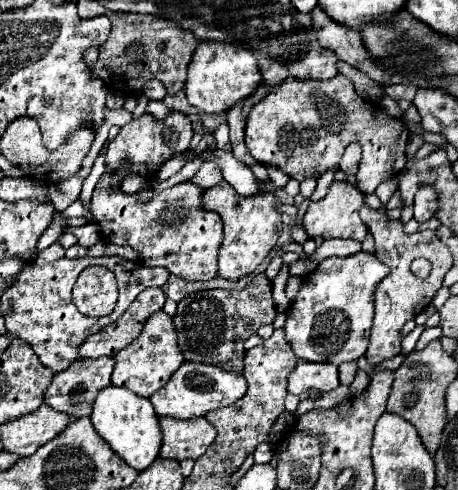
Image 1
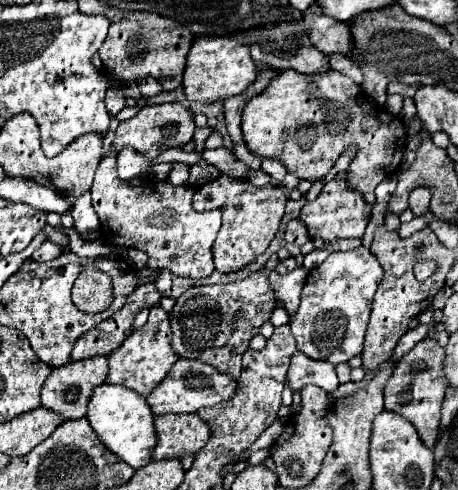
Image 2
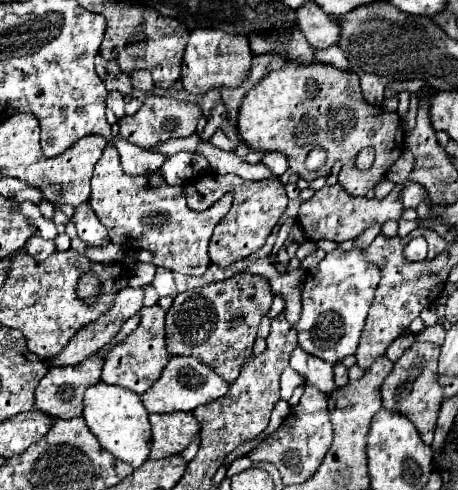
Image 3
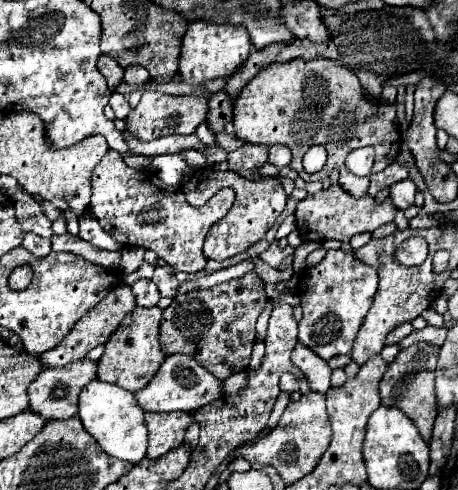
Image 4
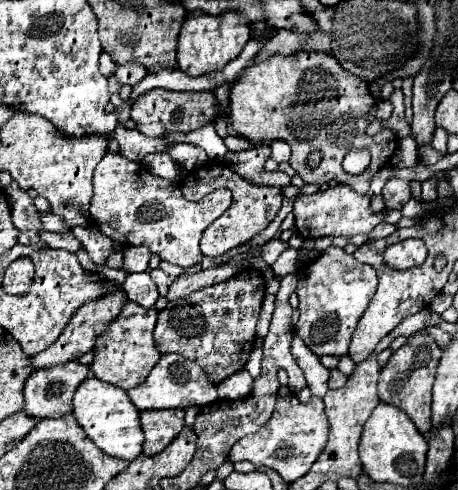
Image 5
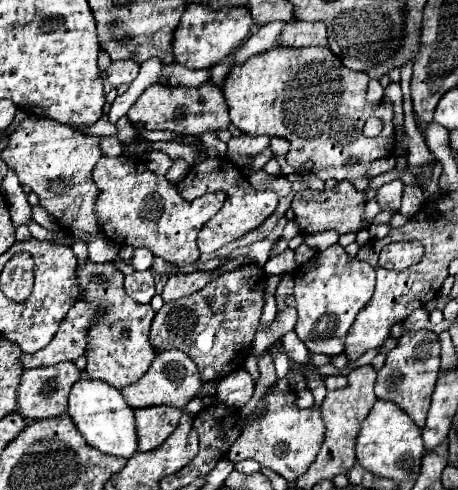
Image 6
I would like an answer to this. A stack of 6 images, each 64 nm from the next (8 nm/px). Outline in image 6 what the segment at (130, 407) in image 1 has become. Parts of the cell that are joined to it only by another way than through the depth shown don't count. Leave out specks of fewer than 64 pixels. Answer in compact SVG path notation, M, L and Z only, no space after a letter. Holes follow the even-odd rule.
M80 378L78 382L74 382L68 396L68 416L76 424L78 432L84 436L86 444L104 454L128 458L132 456L132 452L138 450L134 410L122 400L120 390L112 388L110 384L90 378Z

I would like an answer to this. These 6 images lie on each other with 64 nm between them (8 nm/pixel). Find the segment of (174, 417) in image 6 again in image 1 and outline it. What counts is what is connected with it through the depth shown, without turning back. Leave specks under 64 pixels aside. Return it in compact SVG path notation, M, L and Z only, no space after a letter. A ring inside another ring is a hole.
M164 416L160 418L160 430L162 430L162 446L158 458L196 460L206 452L206 448L216 438L216 428L206 418L178 420Z

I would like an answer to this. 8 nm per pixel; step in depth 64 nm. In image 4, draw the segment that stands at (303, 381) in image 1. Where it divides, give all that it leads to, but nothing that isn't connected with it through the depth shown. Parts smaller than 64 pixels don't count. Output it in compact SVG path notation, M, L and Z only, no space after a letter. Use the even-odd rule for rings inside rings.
M296 344L294 352L292 352L292 362L304 372L304 378L310 384L310 390L314 392L326 392L330 388L330 368L328 364L316 356L310 348L306 348L304 344Z

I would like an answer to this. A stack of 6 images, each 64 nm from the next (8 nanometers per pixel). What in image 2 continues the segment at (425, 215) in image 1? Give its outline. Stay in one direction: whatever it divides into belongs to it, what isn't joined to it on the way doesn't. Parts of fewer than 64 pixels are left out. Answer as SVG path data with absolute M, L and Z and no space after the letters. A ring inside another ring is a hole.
M422 186L414 188L410 192L410 198L408 198L408 208L416 216L420 216L420 214L424 214L428 210L428 206L430 206L430 192L428 192L428 188L422 188Z

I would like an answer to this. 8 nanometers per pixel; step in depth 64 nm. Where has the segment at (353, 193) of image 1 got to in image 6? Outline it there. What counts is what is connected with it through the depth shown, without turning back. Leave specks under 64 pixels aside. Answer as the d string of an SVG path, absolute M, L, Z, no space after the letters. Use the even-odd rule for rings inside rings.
M342 180L334 188L298 192L292 200L292 210L296 214L296 224L304 236L322 230L336 230L338 234L346 234L346 232L358 232L366 228L366 224L362 222L364 202L366 202L364 192L358 192L348 180Z

